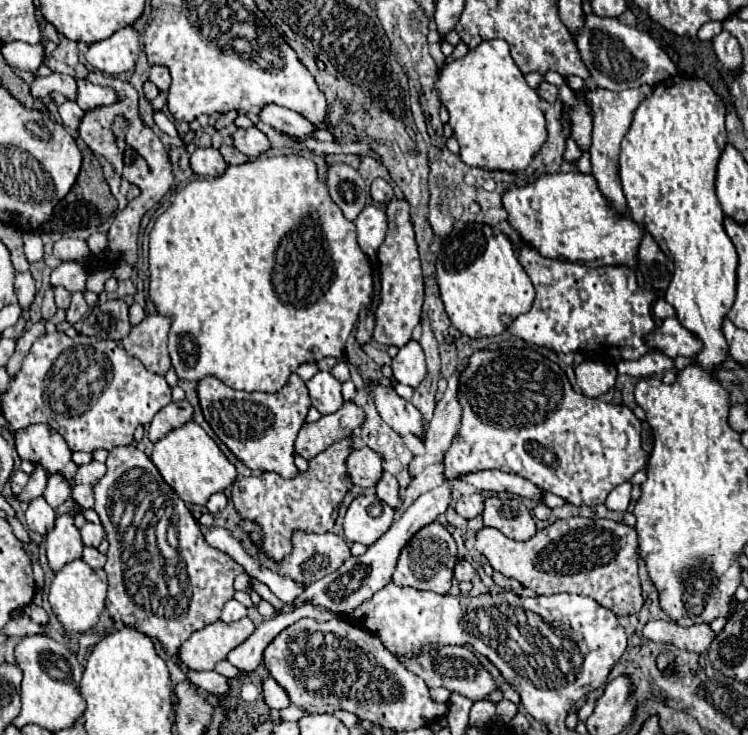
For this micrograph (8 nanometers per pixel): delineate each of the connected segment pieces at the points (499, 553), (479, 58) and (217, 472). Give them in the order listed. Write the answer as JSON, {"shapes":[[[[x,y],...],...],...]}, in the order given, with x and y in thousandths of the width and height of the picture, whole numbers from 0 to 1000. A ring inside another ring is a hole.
{"shapes":[[[[751,706],[719,722],[706,736],[684,736],[658,717],[636,728],[636,747],[655,763],[660,777],[690,788],[719,810],[773,807],[797,815],[821,837],[845,837],[861,823],[853,766],[853,731],[848,717],[816,706]]],[[[674,53],[644,56],[636,67],[628,67],[618,80],[594,86],[583,102],[583,124],[588,129],[591,143],[602,154],[602,173],[607,176],[607,186],[615,195],[615,214],[628,227],[695,235],[706,227],[711,214],[730,192],[730,165],[727,154],[719,146],[722,132],[711,118],[703,116],[701,102],[684,83],[679,59]]],[[[251,573],[251,578],[243,578],[241,584],[230,584],[230,589],[209,600],[201,624],[214,641],[217,652],[238,671],[238,676],[257,687],[275,687],[281,673],[299,668],[316,652],[316,635],[299,622],[289,600],[283,600],[278,589],[259,573]]]]}

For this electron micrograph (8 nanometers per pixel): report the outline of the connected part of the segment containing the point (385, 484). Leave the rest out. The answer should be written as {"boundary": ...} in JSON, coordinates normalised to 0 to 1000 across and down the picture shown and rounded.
{"boundary":[[[513,641],[508,657],[503,660],[503,673],[505,673],[505,679],[511,679],[513,684],[519,684],[524,693],[529,693],[529,695],[537,693],[535,660],[532,660],[532,654],[529,654],[527,646],[521,646],[521,644]]]}

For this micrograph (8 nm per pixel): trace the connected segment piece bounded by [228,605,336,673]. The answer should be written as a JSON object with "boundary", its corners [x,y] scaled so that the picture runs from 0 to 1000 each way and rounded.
{"boundary":[[[404,823],[388,834],[372,834],[369,839],[356,842],[324,878],[310,883],[305,888],[305,899],[329,916],[342,913],[342,907],[353,897],[353,883],[364,875],[364,867],[369,867],[369,861],[377,861],[385,850],[393,850],[401,839],[417,839],[422,845],[441,845],[449,837],[436,837],[433,826],[414,826],[414,823]]]}

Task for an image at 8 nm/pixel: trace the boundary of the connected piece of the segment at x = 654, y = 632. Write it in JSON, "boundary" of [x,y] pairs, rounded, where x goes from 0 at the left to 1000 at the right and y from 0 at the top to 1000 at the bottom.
{"boundary":[[[869,845],[861,853],[861,864],[872,872],[882,875],[898,875],[909,883],[920,883],[928,888],[947,886],[949,875],[955,872],[957,861],[947,848],[925,850],[925,853],[909,853],[909,850],[893,850],[890,845]]]}

